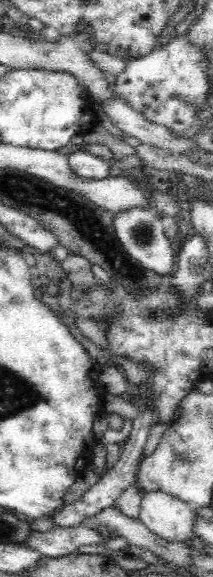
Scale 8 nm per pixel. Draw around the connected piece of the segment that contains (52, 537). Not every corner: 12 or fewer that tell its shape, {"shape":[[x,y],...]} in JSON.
{"shape":[[91,526],[32,532],[27,547],[41,557],[67,556],[103,545]]}

